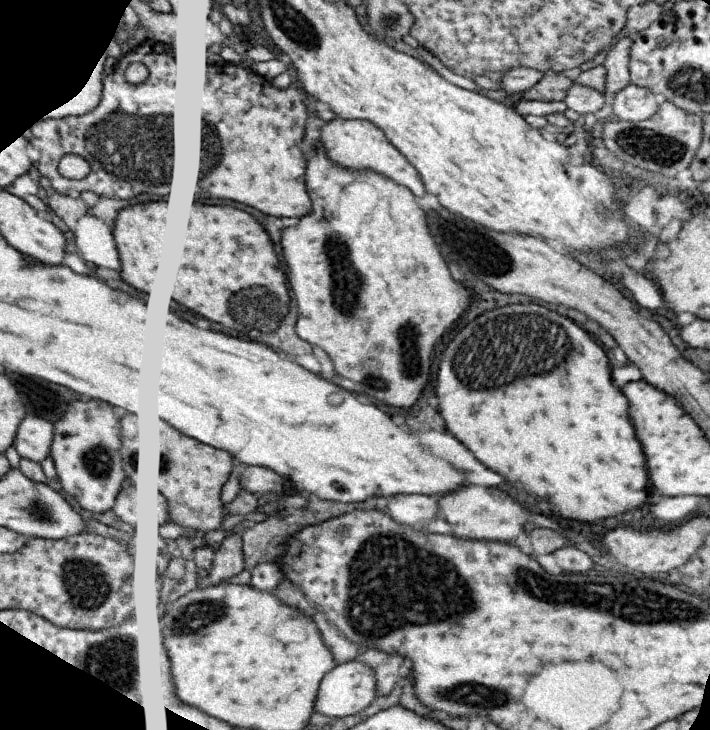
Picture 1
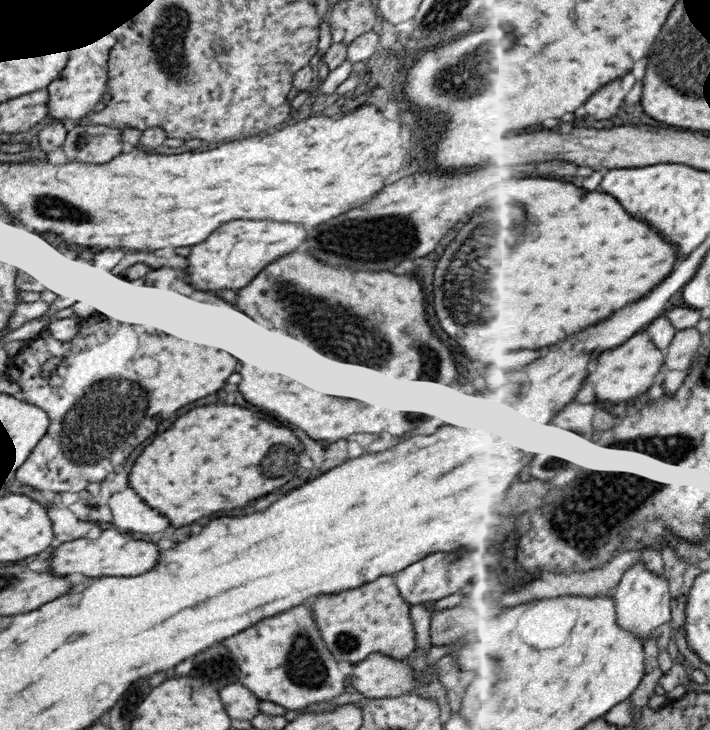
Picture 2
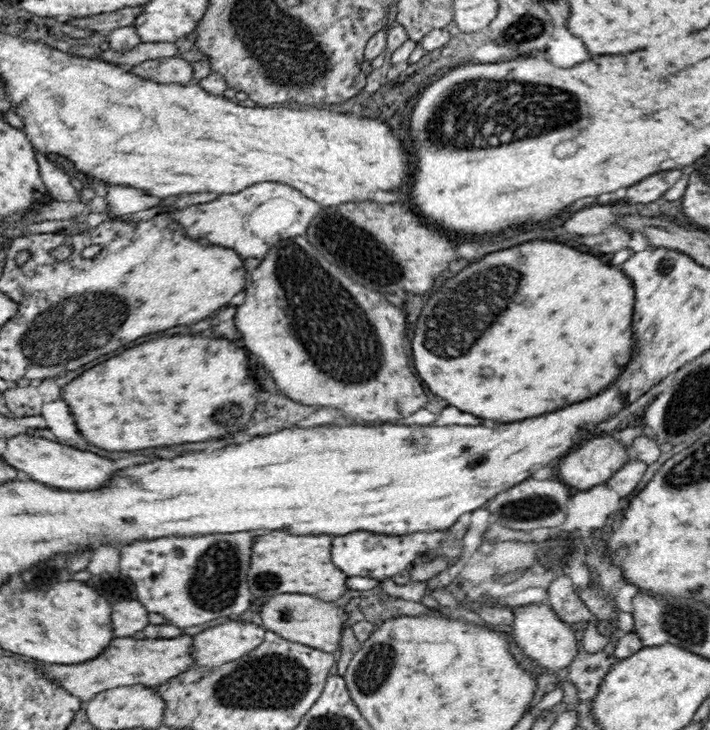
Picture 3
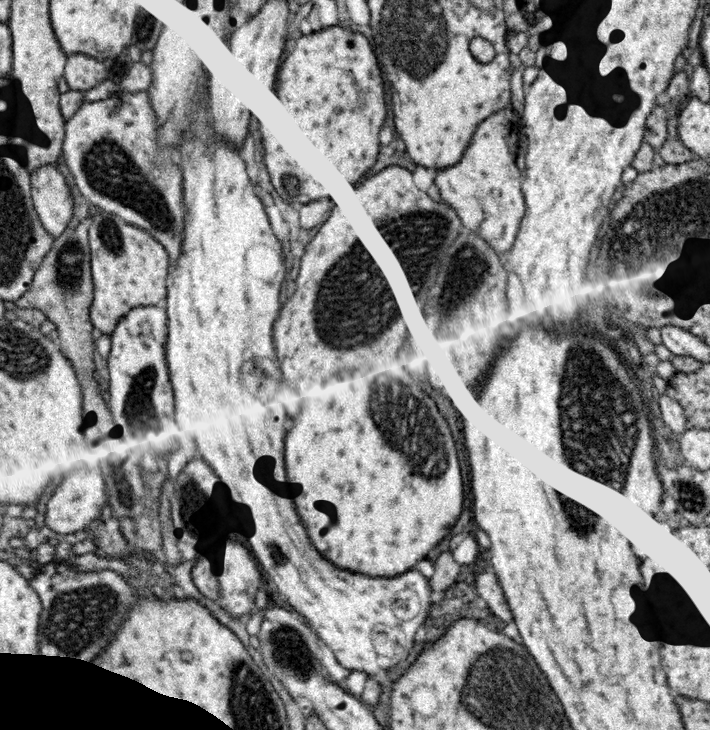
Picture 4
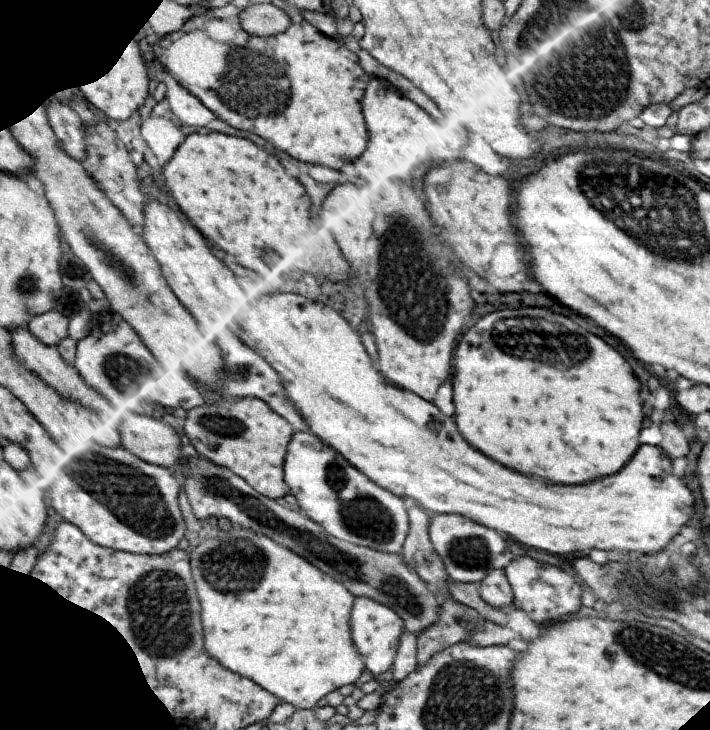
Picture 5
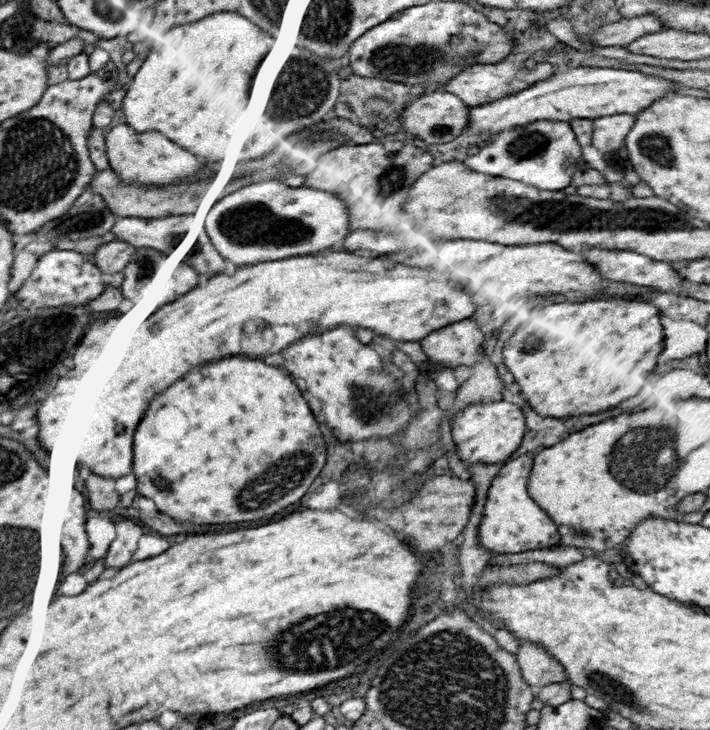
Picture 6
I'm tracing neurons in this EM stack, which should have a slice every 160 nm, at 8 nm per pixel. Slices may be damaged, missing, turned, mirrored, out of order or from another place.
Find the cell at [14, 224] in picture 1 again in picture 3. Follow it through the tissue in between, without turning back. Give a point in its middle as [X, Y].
[59, 466]

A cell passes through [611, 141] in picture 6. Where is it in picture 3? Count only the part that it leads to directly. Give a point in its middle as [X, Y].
[130, 617]

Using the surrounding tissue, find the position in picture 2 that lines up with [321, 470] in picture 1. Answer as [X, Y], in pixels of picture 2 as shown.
[444, 520]

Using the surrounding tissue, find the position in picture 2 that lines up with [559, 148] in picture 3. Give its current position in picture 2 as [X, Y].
[516, 80]

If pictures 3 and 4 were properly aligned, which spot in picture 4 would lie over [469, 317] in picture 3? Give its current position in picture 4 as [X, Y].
[403, 432]

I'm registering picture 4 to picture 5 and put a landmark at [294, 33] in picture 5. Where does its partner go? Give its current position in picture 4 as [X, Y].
[485, 29]

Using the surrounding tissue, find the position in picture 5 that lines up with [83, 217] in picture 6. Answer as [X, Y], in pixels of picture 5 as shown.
[478, 633]

